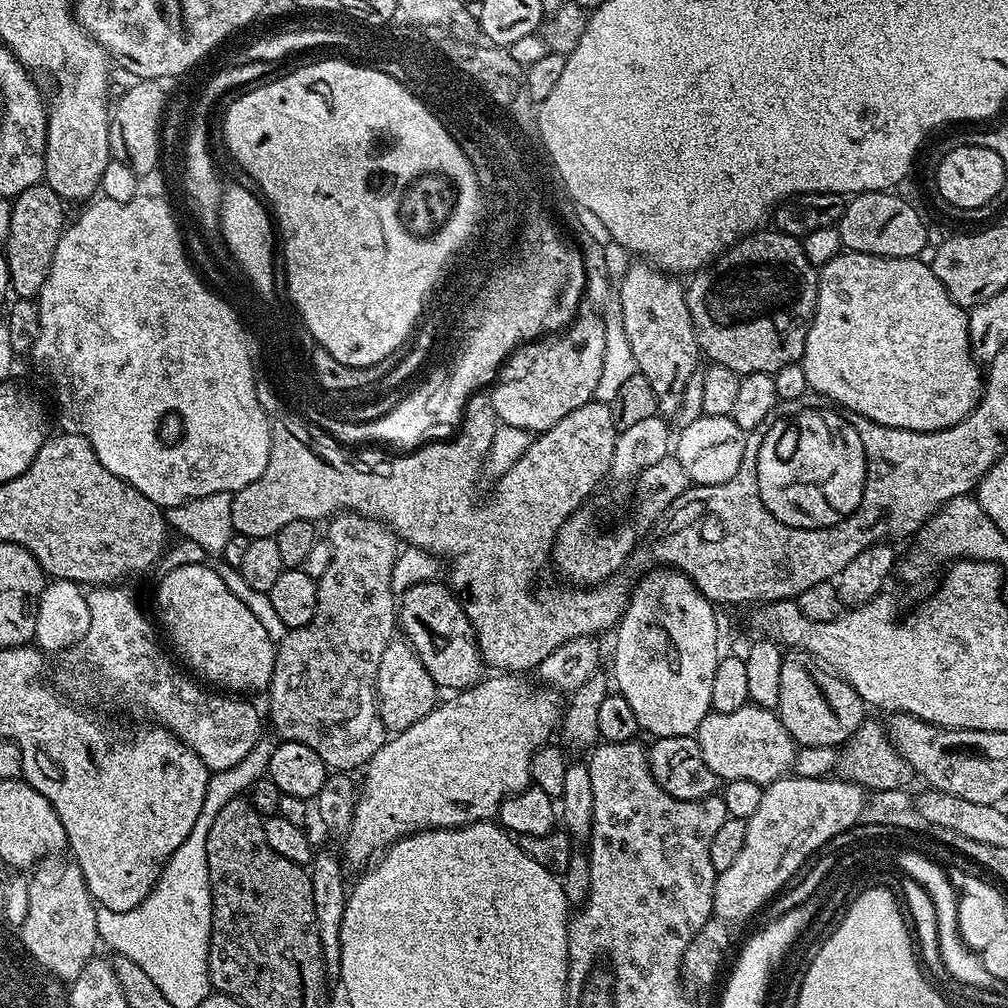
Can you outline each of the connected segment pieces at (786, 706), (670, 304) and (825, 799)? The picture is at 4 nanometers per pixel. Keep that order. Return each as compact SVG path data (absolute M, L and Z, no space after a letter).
M799 650L785 655L782 662L782 675L778 678L778 706L775 711L780 717L782 726L797 745L803 747L843 746L848 739L860 729L866 719L864 699L835 672L824 667L819 660Z
M632 262L628 272L618 281L621 304L622 323L634 354L637 371L641 372L654 389L657 411L665 417L680 412L683 404L682 394L690 374L697 371L700 351L694 334L694 322L688 309L688 293L683 283L679 284L675 275L669 274L648 262Z
M788 774L767 785L761 794L758 810L746 821L745 841L737 857L717 875L712 891L714 916L733 922L754 915L760 907L763 909L793 879L791 876L804 863L809 863L811 852L818 851L827 840L831 841L840 833L855 829L856 823L861 823L865 801L865 789L839 778Z

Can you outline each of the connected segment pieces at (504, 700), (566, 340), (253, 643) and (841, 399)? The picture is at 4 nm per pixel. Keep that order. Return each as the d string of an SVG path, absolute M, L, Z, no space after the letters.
M516 674L490 676L471 688L449 695L452 697L445 704L444 701L437 703L426 718L418 718L414 726L385 739L374 758L368 760L362 772L364 784L362 780L358 788L352 825L342 837L345 861L348 859L352 864L367 865L400 837L411 836L414 832L464 828L467 824L491 821L499 813L500 804L507 796L523 792L533 783L531 758L553 739L552 731L556 732L561 723L561 693L548 686L531 688L524 681L527 679Z
M592 310L581 311L567 328L555 334L521 344L504 361L490 388L497 421L530 434L550 430L550 426L562 422L570 410L578 410L578 406L592 401L602 378L605 357L604 321Z
M180 564L170 569L156 588L156 616L159 631L165 632L167 643L176 647L175 655L184 659L201 681L232 694L263 693L267 689L276 661L276 644L262 622L230 592L215 567Z
M844 250L839 256L823 264L818 272L820 285L816 299L816 313L806 338L802 363L806 370L806 382L809 389L813 393L819 393L825 401L849 412L857 412L859 416L864 416L887 428L901 428L911 432L937 432L962 422L972 413L972 409L980 401L982 368L972 354L972 340L968 337L968 312L952 301L950 294L942 286L942 282L938 282L938 278L932 273L931 267L925 261L923 264L922 261L923 259L920 258L910 260L886 258Z

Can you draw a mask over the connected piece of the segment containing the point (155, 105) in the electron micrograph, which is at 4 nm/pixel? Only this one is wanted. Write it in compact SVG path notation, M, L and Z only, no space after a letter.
M135 81L113 107L108 129L110 130L110 148L113 159L124 159L138 177L144 176L159 167L160 162L160 126L162 115L166 112L163 85L159 81Z

